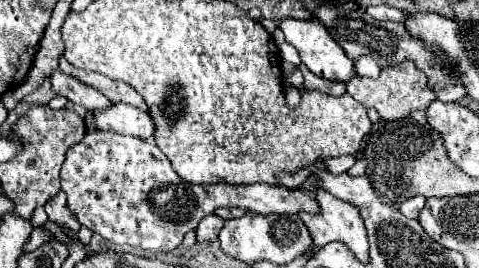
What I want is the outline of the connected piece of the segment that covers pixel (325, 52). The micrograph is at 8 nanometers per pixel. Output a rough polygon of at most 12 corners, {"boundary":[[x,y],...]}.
{"boundary":[[318,20],[278,28],[320,78],[348,82],[354,62]]}

